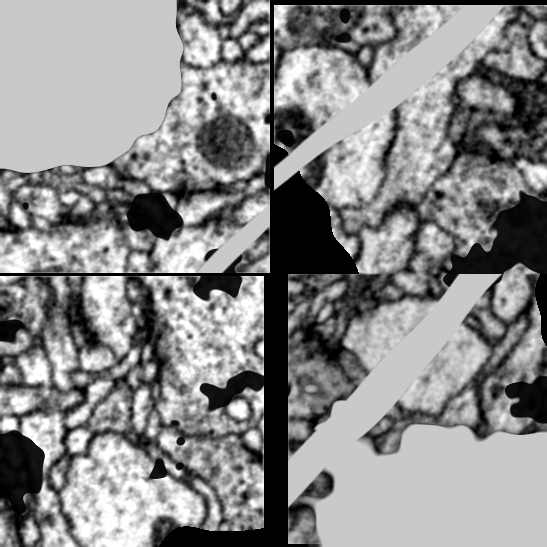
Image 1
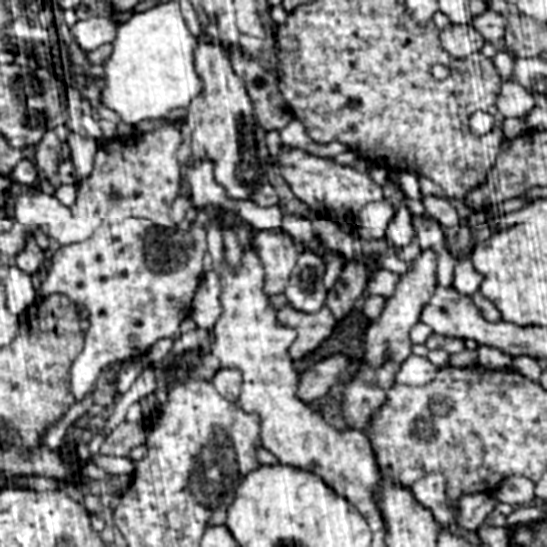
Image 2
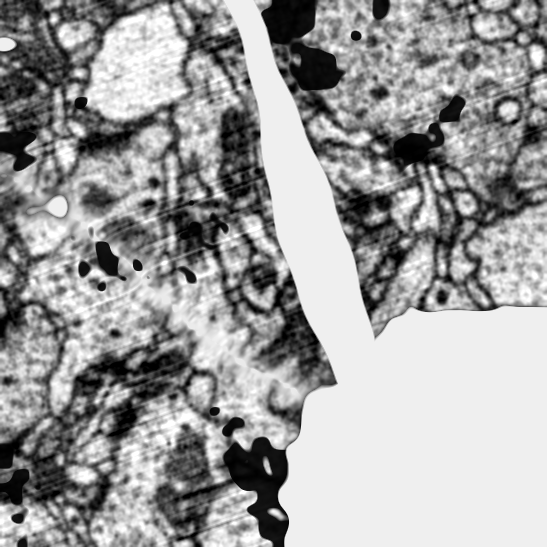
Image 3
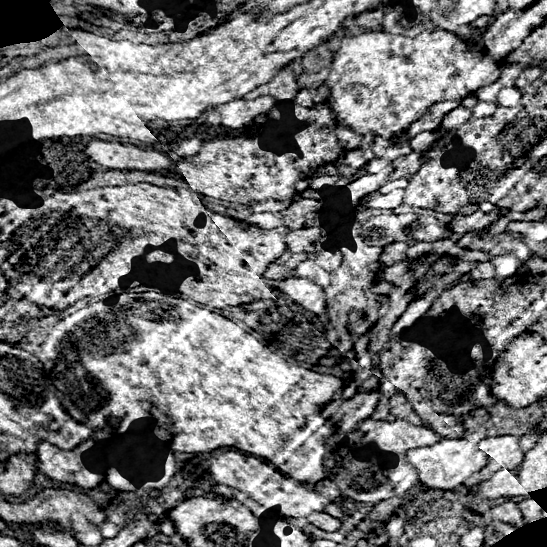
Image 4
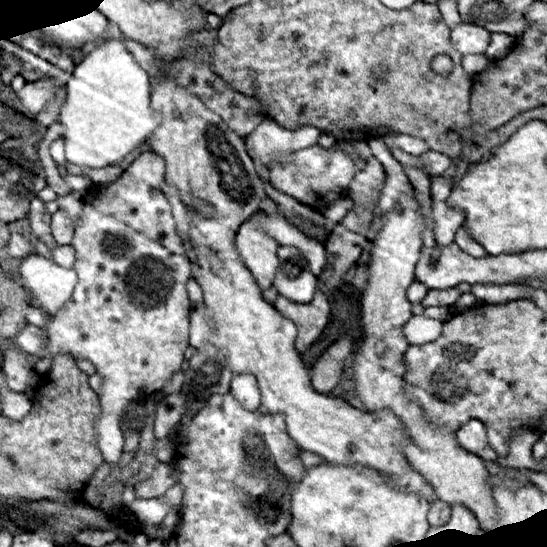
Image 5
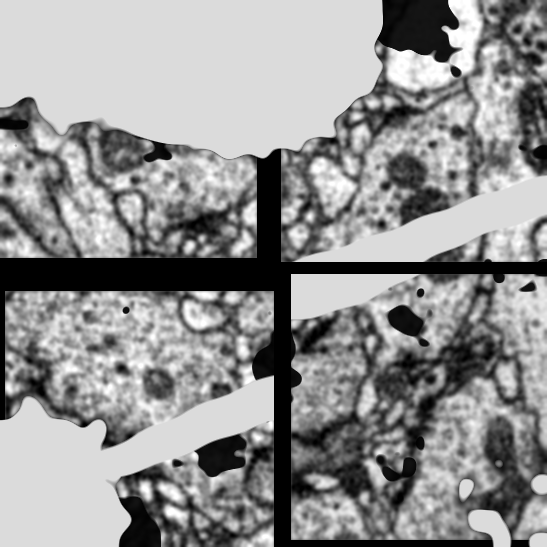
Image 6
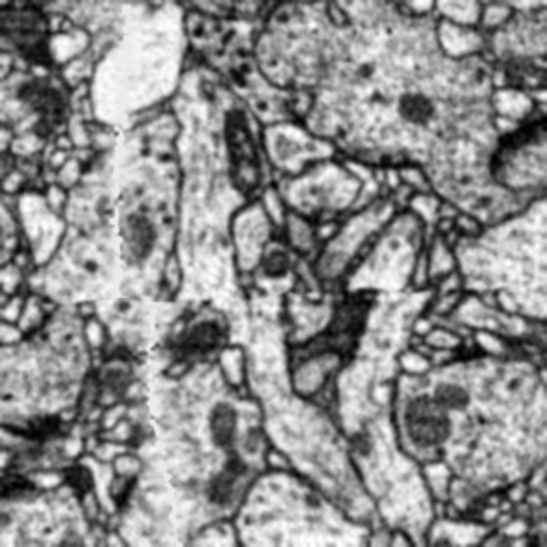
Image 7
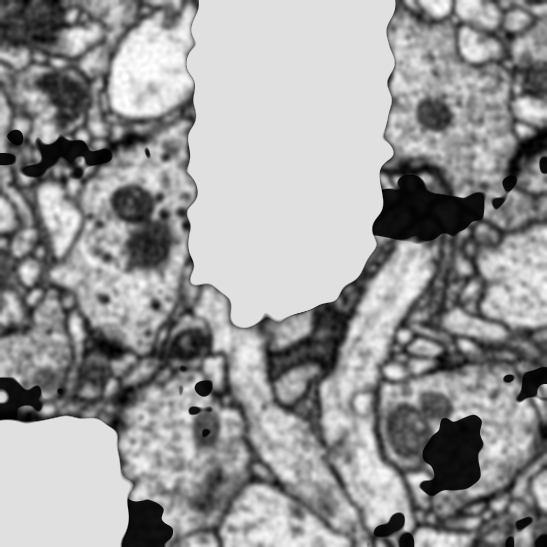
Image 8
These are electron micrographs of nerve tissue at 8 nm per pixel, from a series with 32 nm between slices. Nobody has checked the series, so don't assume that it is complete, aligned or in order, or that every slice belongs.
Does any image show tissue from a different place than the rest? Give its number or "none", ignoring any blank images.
4

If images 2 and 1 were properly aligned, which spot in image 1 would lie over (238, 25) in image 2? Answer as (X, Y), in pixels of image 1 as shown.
(504, 416)

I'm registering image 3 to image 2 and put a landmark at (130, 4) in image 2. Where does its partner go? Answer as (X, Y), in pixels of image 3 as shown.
(118, 4)

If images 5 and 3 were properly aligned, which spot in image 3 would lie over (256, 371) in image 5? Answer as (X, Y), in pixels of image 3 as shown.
(216, 373)

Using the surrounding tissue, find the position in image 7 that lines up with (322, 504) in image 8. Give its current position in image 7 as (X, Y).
(340, 496)

